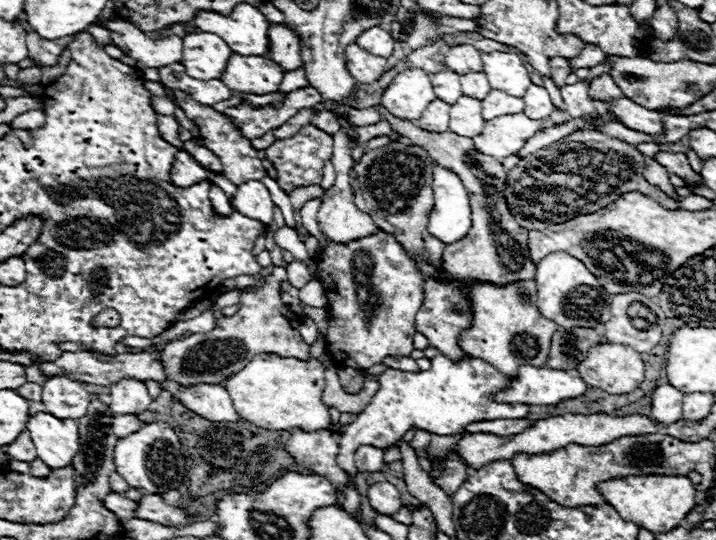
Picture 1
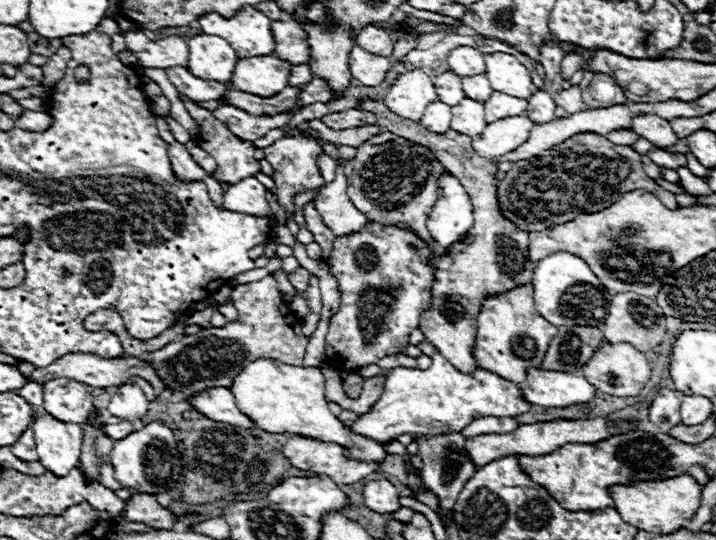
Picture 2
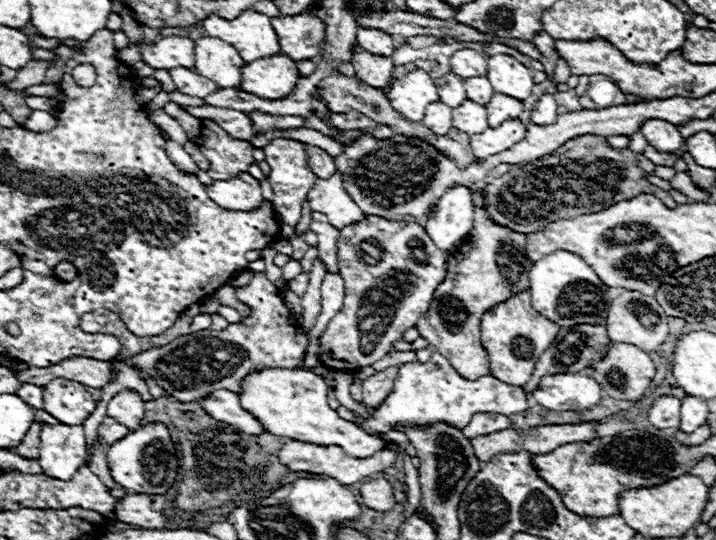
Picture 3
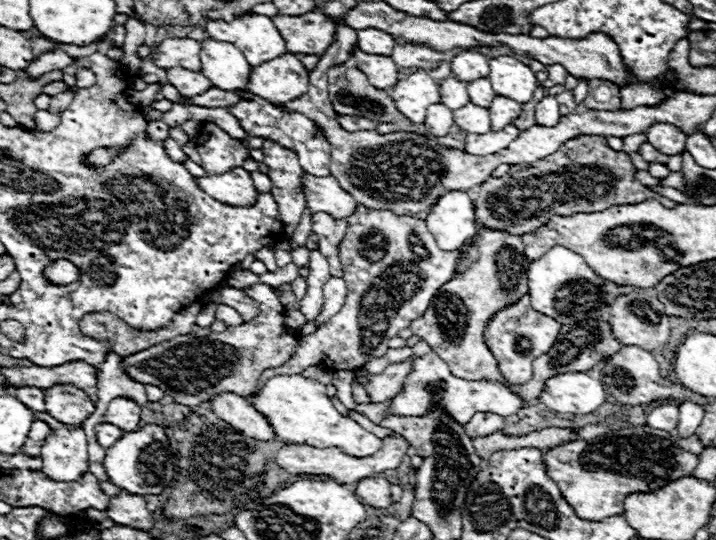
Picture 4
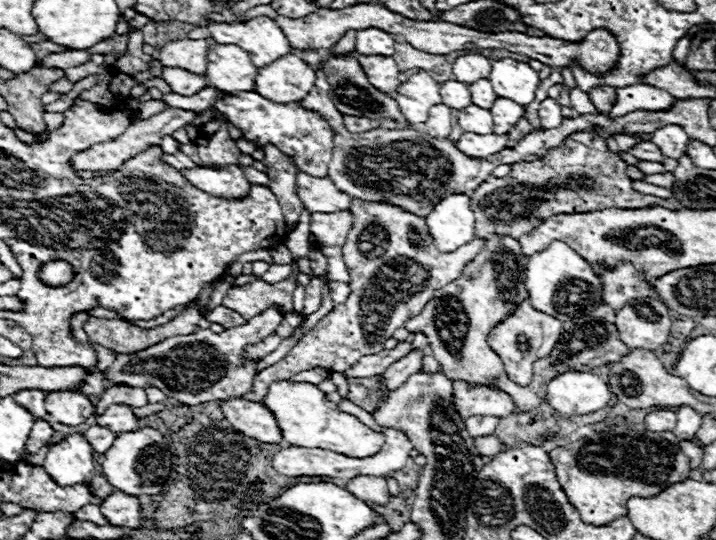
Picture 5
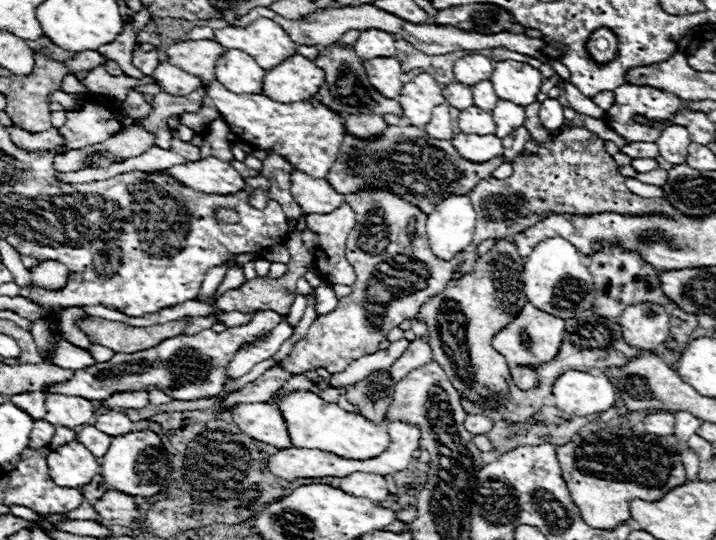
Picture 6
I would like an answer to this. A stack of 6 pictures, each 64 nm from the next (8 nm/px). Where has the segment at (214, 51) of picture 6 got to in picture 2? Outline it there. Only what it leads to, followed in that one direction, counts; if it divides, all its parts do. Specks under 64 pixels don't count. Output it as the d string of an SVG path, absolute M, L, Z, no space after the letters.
M142 30L122 34L126 48L132 50L144 68L172 68L188 64L188 42L182 36L166 36L152 42Z

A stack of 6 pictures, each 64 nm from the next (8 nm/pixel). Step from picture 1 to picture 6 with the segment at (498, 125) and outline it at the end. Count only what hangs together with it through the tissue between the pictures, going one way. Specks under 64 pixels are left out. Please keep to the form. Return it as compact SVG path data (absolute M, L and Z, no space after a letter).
M456 134L452 138L452 144L456 146L458 154L462 158L468 158L470 162L486 162L494 156L502 154L502 140L494 134L490 136L476 136L476 134Z

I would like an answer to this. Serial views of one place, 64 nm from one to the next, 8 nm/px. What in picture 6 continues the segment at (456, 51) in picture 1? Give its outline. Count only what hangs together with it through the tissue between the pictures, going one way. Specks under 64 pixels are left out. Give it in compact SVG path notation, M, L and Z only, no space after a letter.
M482 54L464 56L454 64L456 82L464 82L468 86L472 86L472 82L480 82L480 78L490 78L492 70L494 70L492 60Z

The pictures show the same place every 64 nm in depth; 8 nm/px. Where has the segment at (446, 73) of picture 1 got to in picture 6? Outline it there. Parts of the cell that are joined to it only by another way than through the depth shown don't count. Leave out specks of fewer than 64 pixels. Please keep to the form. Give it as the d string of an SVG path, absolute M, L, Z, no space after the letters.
M460 82L448 84L442 94L444 94L446 102L448 102L450 106L458 108L458 110L466 110L468 106L474 104L474 102L472 102L472 90L470 90L470 86L460 84Z

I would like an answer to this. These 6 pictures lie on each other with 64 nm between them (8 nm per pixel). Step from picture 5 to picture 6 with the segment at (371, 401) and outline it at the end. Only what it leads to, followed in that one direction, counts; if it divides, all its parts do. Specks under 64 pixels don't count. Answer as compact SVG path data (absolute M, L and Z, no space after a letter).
M376 370L368 378L346 388L346 398L364 414L368 420L376 424L386 422L386 412L392 404L394 396L394 380L388 370Z

